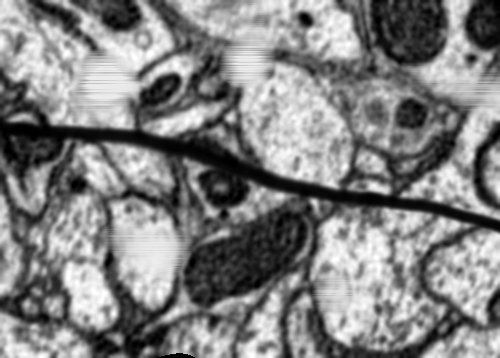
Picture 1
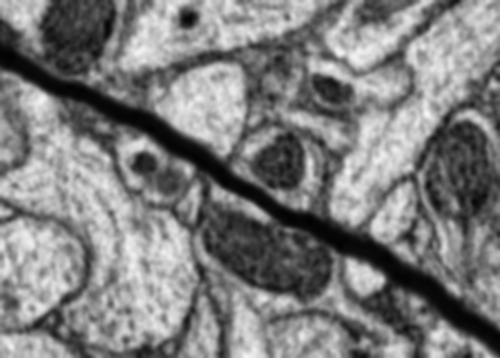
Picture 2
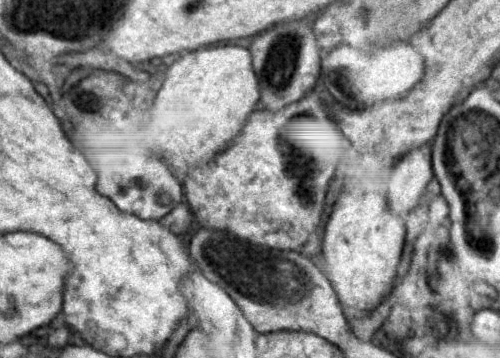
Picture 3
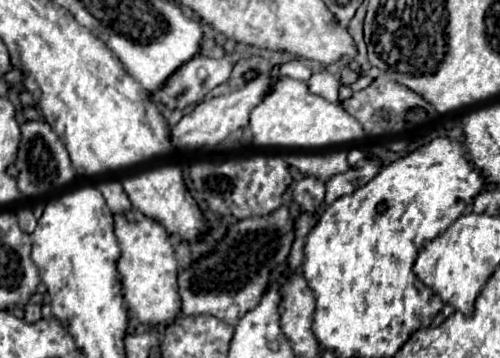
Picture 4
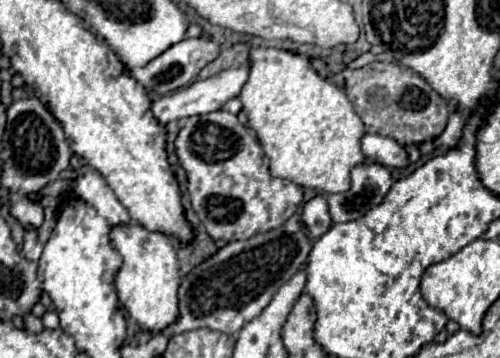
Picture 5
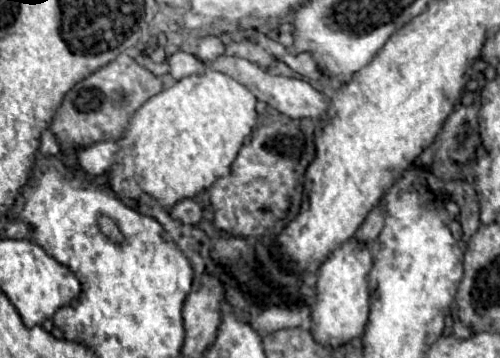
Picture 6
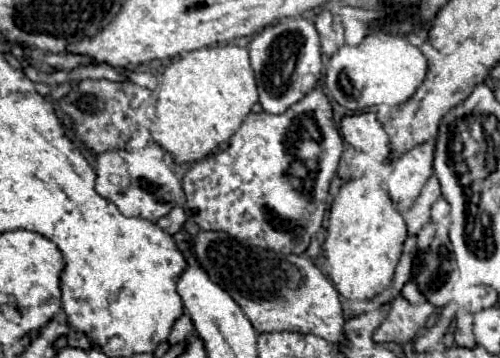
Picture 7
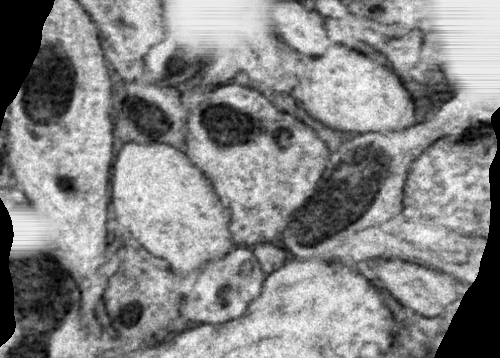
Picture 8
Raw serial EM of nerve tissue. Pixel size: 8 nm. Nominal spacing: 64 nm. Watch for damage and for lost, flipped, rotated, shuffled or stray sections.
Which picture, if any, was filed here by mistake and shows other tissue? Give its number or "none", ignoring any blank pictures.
none

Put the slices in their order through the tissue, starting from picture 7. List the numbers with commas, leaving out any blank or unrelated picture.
7, 3, 8, 2, 1, 5, 4, 6

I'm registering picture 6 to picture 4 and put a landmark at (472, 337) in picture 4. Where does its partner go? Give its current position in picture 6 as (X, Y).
(23, 351)

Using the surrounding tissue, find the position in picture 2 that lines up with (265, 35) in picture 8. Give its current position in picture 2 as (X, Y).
(379, 178)

